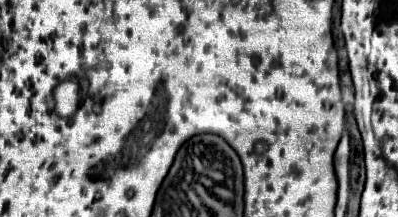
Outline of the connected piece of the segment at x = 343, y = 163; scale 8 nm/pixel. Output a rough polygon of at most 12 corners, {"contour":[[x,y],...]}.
{"contour":[[349,135],[335,151],[337,195],[349,195]]}

